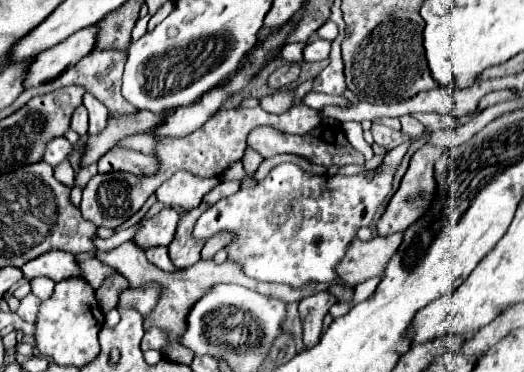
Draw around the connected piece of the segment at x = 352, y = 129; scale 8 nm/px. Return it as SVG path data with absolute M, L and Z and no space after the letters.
M345 122L345 124L341 124L341 130L345 132L345 136L353 144L353 148L359 150L367 160L373 156L371 146L363 140L363 126L361 126L361 122Z

